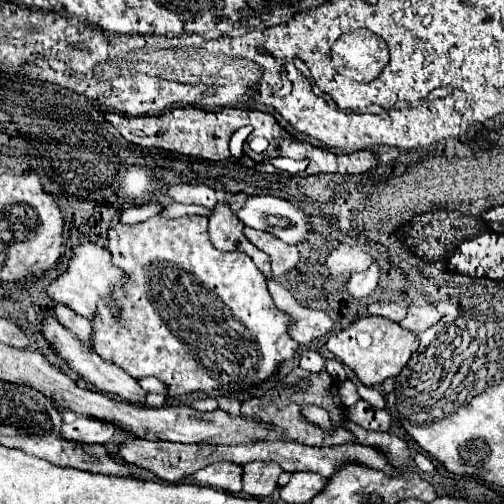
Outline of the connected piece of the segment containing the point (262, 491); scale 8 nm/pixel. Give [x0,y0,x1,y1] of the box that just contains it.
[242,462,282,498]

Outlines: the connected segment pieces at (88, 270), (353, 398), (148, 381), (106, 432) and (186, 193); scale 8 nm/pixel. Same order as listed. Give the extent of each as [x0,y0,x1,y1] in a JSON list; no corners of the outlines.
[[46,242,122,318],[340,380,360,408],[138,378,166,394],[60,416,112,444],[168,184,218,208]]

